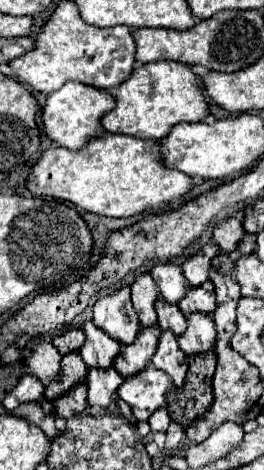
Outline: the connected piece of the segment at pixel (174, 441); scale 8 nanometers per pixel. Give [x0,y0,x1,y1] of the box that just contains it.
[165,422,185,452]

